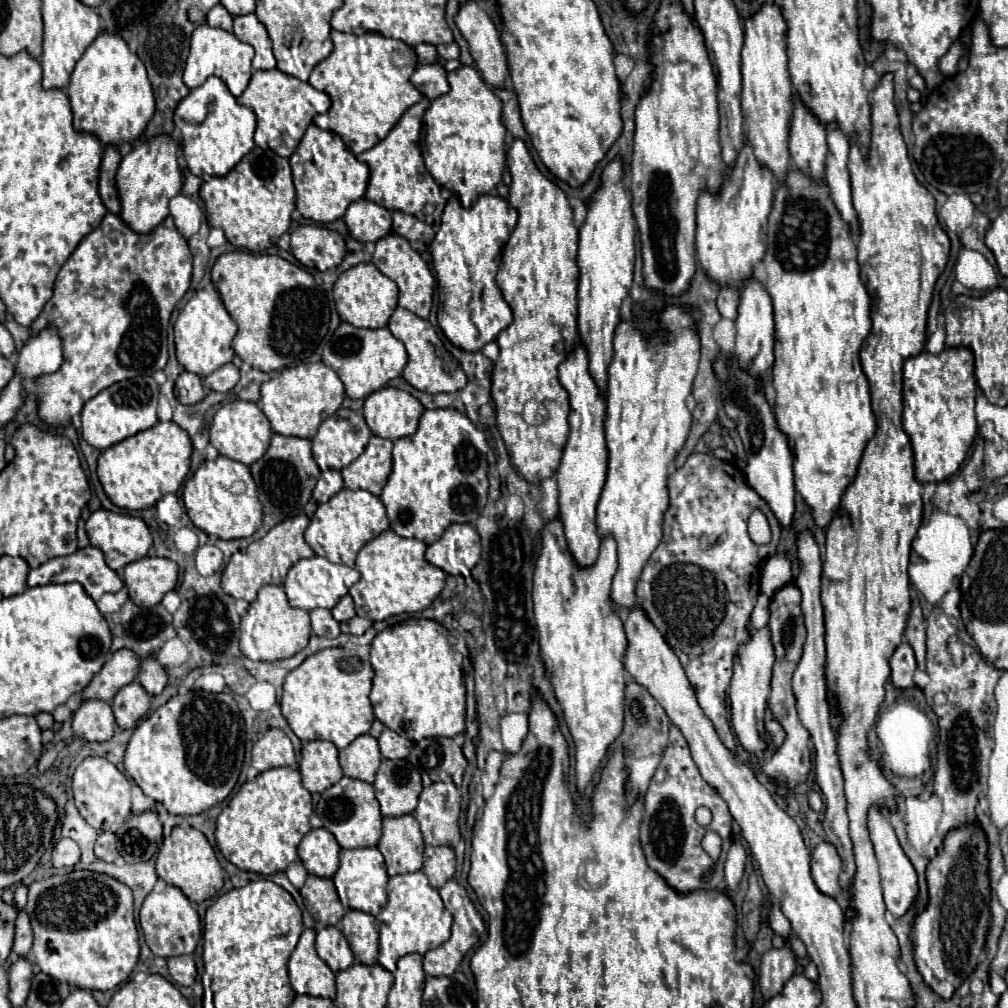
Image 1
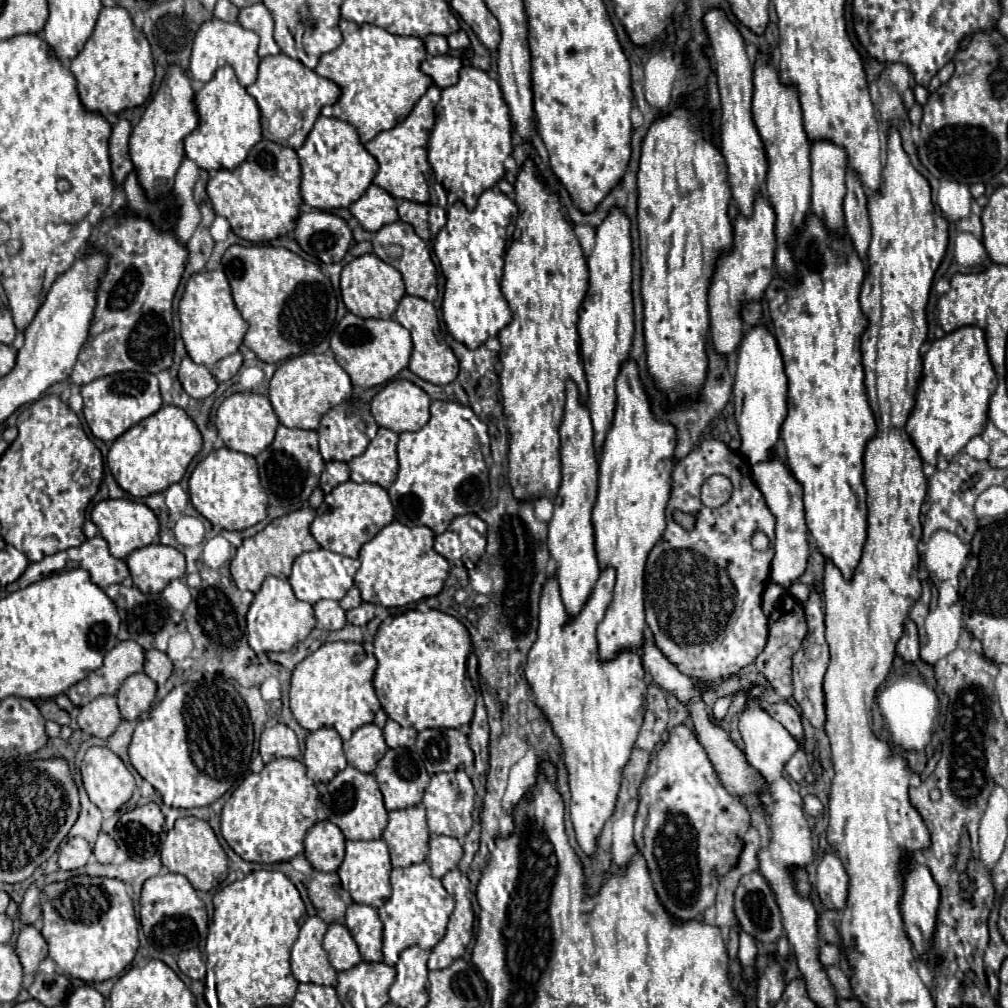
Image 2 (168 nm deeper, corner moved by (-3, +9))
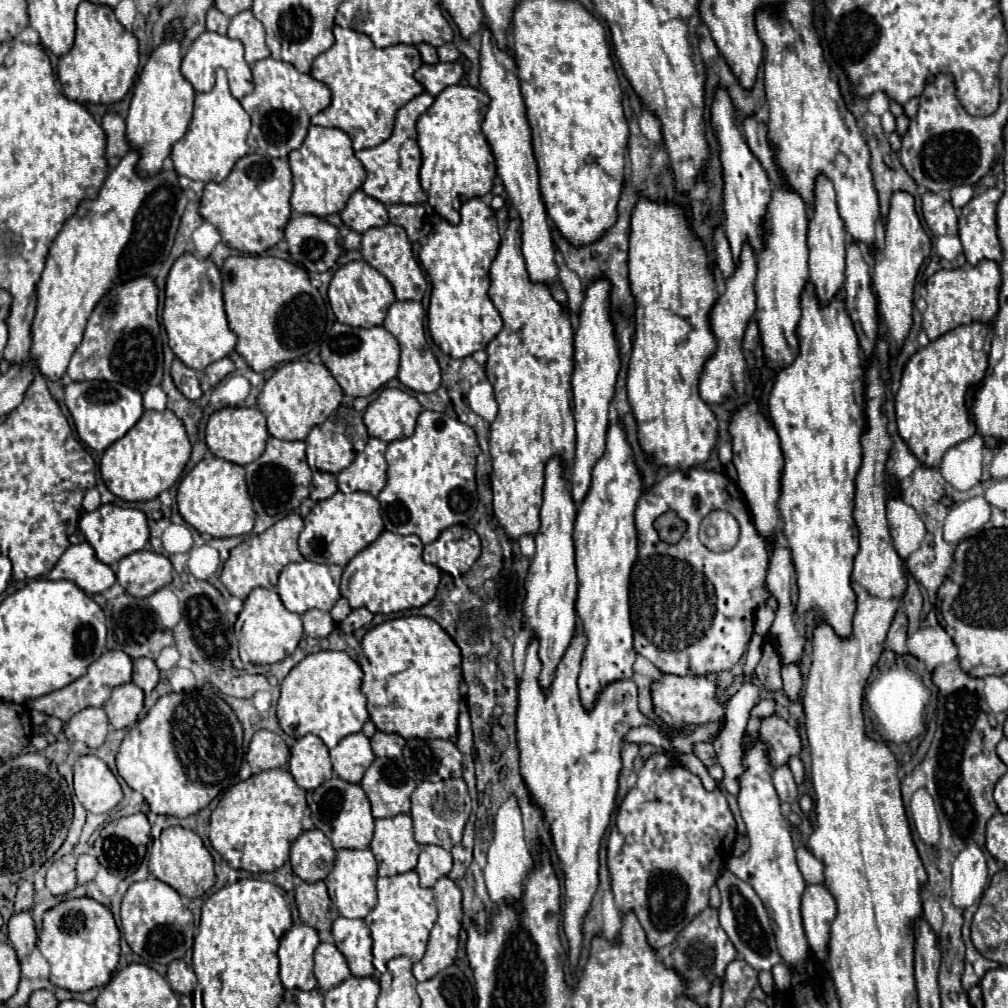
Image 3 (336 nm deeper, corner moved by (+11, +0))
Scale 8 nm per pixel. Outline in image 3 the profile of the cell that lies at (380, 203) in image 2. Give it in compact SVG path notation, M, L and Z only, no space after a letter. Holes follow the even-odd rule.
M357 190L347 206L341 212L341 220L347 228L363 234L369 228L377 228L377 226L385 226L389 224L387 218L387 208L385 204L381 204L379 200L367 196L363 190Z

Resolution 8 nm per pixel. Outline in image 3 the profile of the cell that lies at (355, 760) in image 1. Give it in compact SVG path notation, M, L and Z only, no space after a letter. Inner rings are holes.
M363 732L343 738L337 744L337 748L331 750L333 772L341 780L351 782L351 784L357 784L361 780L361 776L365 774L365 770L369 768L373 758L375 758L375 754L369 746L369 738Z

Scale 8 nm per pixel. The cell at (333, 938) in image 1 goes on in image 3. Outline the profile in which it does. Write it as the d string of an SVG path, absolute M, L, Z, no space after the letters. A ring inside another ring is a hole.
M321 942L315 950L315 978L321 992L341 984L351 976L345 956L337 950L335 944Z

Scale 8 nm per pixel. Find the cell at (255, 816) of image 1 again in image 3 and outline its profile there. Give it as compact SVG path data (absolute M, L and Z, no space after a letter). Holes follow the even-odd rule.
M275 768L253 774L249 780L239 782L225 792L213 810L209 830L211 846L231 868L253 874L273 872L289 860L289 848L303 832L301 820L305 808L305 790L295 784L287 770Z

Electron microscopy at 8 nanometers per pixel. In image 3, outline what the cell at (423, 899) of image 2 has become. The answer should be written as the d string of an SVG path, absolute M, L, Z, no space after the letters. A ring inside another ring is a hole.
M413 870L391 878L379 878L377 894L379 902L369 912L365 922L371 928L373 938L373 966L383 974L383 968L391 958L407 956L411 962L419 962L423 958L429 932L437 920L437 904L433 900L431 888L419 886L419 876Z

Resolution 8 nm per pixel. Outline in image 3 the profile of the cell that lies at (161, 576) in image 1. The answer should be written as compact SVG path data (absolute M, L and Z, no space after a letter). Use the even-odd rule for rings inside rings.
M139 550L119 560L117 582L129 596L147 598L173 580L173 566L167 556L153 550Z

